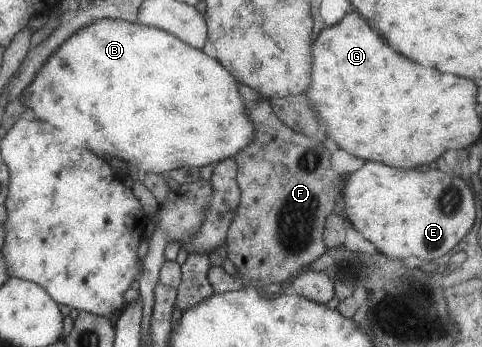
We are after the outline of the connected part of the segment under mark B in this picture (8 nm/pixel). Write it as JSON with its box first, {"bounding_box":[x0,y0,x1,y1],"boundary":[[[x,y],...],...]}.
{"bounding_box":[21,19,254,173],"boundary":[[[98,19],[81,26],[72,36],[69,36],[56,50],[53,50],[40,65],[34,80],[25,86],[21,92],[24,95],[24,108],[34,112],[36,120],[42,120],[42,134],[54,136],[54,140],[66,140],[66,144],[82,148],[90,148],[96,156],[115,156],[126,162],[130,168],[138,173],[164,173],[180,167],[200,168],[208,164],[216,164],[228,157],[233,157],[238,150],[246,148],[254,138],[254,124],[246,115],[247,106],[242,103],[238,93],[238,82],[226,69],[214,59],[207,49],[198,49],[178,40],[169,32],[159,28],[136,23],[129,23],[120,19]]]}

